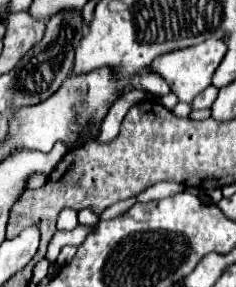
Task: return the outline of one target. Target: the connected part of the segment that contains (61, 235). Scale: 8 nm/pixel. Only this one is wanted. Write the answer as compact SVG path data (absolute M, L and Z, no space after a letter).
M75 228L75 230L59 230L55 232L51 244L49 244L49 250L47 250L47 260L55 262L59 250L63 246L79 246L81 240L85 240L87 236L87 228Z

